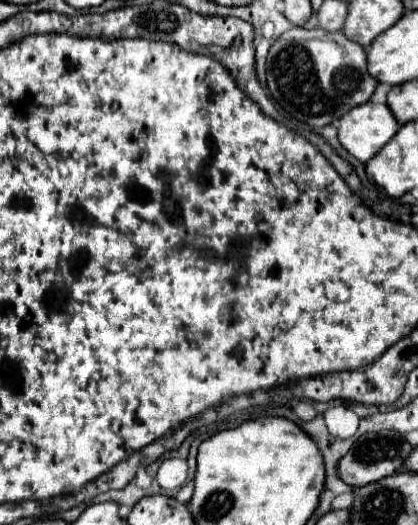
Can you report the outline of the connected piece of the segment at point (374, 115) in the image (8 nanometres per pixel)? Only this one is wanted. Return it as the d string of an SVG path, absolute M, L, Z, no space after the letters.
M361 104L339 120L339 142L361 162L369 162L399 130L387 104Z

